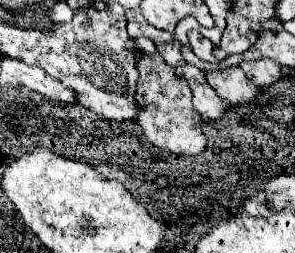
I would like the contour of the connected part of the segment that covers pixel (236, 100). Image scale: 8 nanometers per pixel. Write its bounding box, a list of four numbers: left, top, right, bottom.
[207,66,259,106]

